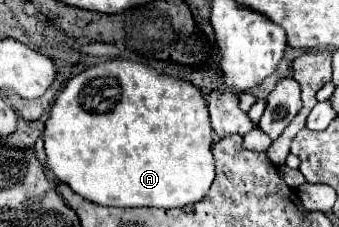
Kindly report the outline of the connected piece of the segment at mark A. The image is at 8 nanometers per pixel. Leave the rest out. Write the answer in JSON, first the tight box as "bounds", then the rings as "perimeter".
{"bounds":[45,59,213,209],"perimeter":[[[115,59],[75,75],[57,95],[45,123],[47,167],[59,183],[69,185],[83,199],[105,207],[177,209],[199,203],[213,183],[211,121],[201,91],[179,77],[159,75],[141,63]]]}

